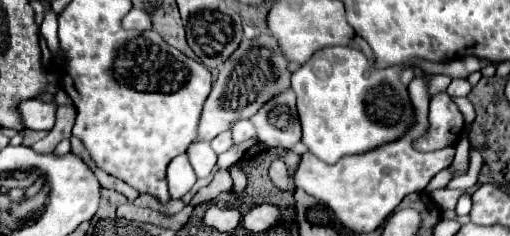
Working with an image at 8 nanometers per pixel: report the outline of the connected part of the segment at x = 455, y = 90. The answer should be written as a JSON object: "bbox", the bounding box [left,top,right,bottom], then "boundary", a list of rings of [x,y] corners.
{"bbox":[447,78,471,96],"boundary":[[[455,78],[447,88],[449,96],[467,96],[469,92],[471,92],[471,84],[467,80],[463,80],[463,78]]]}

